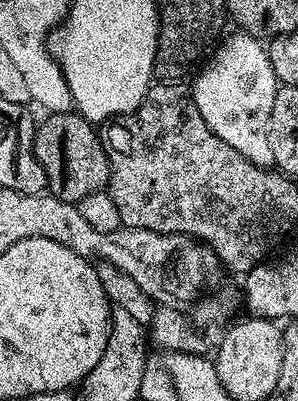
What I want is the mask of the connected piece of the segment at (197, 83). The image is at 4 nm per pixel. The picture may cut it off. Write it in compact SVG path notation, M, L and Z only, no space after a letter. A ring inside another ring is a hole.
M244 32L233 33L237 34L231 35L221 47L218 45L212 51L213 59L207 64L205 62L196 71L197 79L191 82L191 93L199 108L199 116L203 116L207 128L211 128L211 132L215 132L215 136L219 136L219 140L231 144L231 148L235 148L235 152L239 152L239 156L247 156L247 160L251 160L251 164L269 168L274 163L270 143L267 141L268 120L271 117L271 108L274 105L279 83L271 68L269 51L263 45L262 39Z

